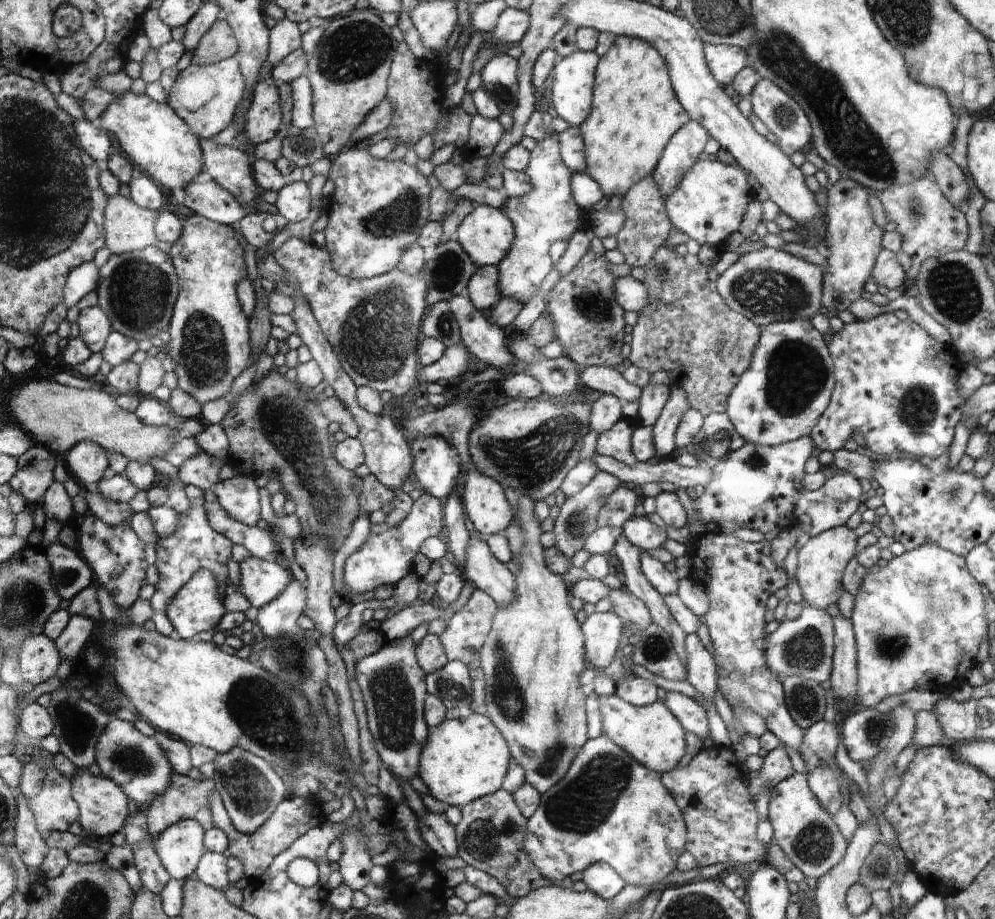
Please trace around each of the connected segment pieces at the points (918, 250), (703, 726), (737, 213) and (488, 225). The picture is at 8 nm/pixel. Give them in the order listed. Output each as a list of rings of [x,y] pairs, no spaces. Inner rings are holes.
[[[924,175],[918,182],[908,183],[902,186],[891,186],[886,191],[880,191],[876,194],[882,206],[884,207],[887,219],[896,223],[895,231],[901,236],[901,250],[911,258],[910,270],[907,270],[907,288],[912,290],[914,282],[919,278],[919,270],[926,259],[936,258],[947,252],[959,251],[966,246],[968,238],[968,222],[966,215],[956,207],[947,195],[939,187],[939,184],[931,175]]]
[[[668,691],[662,702],[667,705],[674,715],[684,725],[689,733],[694,733],[698,738],[704,739],[709,736],[708,719],[702,705],[694,699],[681,693]]]
[[[699,160],[683,176],[676,190],[665,197],[665,209],[671,225],[688,234],[698,244],[722,244],[738,230],[746,206],[754,200],[757,192],[748,184],[748,174],[738,164]]]
[[[476,205],[476,208],[463,220],[458,228],[458,234],[454,240],[467,252],[467,256],[478,267],[494,266],[500,263],[510,252],[515,240],[515,228],[512,220],[500,209],[489,206]]]

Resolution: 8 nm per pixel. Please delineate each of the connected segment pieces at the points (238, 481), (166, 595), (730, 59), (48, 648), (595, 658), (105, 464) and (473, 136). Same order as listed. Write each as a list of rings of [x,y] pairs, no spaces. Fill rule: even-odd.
[[[239,472],[233,478],[218,481],[211,489],[232,518],[250,526],[258,524],[260,495],[254,478]]]
[[[188,485],[185,493],[191,506],[190,510],[184,515],[178,515],[176,528],[169,537],[157,539],[157,560],[154,565],[159,572],[159,581],[155,585],[154,595],[149,600],[154,612],[166,611],[179,588],[190,582],[191,576],[196,571],[208,569],[215,573],[219,579],[219,592],[222,594],[227,585],[227,562],[231,559],[232,541],[228,541],[227,536],[216,532],[209,524],[204,512],[203,490],[194,485]]]
[[[705,43],[703,46],[705,59],[718,84],[732,84],[735,76],[746,67],[747,49],[737,46]]]
[[[35,633],[21,641],[21,665],[24,676],[33,685],[42,684],[58,674],[63,654],[46,633]]]
[[[611,610],[606,613],[594,613],[587,616],[583,623],[583,631],[587,634],[587,657],[588,662],[594,664],[595,669],[603,670],[612,664],[618,652],[620,642],[620,630],[622,622],[616,613]]]
[[[84,441],[69,452],[66,466],[81,486],[98,486],[111,467],[110,452],[94,441]]]
[[[474,115],[469,126],[468,150],[475,152],[476,158],[489,157],[503,135],[503,127],[498,119]]]

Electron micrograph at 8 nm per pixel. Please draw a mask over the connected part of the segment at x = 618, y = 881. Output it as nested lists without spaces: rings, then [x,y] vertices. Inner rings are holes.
[[[606,863],[591,864],[583,870],[582,876],[587,888],[607,901],[614,899],[627,886],[623,877]]]

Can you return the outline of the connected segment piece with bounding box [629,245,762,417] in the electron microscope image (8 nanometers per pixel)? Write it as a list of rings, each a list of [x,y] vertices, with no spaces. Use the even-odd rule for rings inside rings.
[[[662,245],[652,260],[644,267],[649,303],[638,312],[637,324],[630,334],[630,362],[644,368],[652,375],[660,370],[668,370],[675,375],[678,384],[686,390],[690,398],[690,408],[698,410],[703,416],[727,411],[727,398],[740,375],[754,361],[754,350],[758,346],[762,328],[742,311],[736,312],[719,293],[719,274],[714,264],[707,266],[698,263],[693,268],[686,266],[682,258],[671,249]]]

